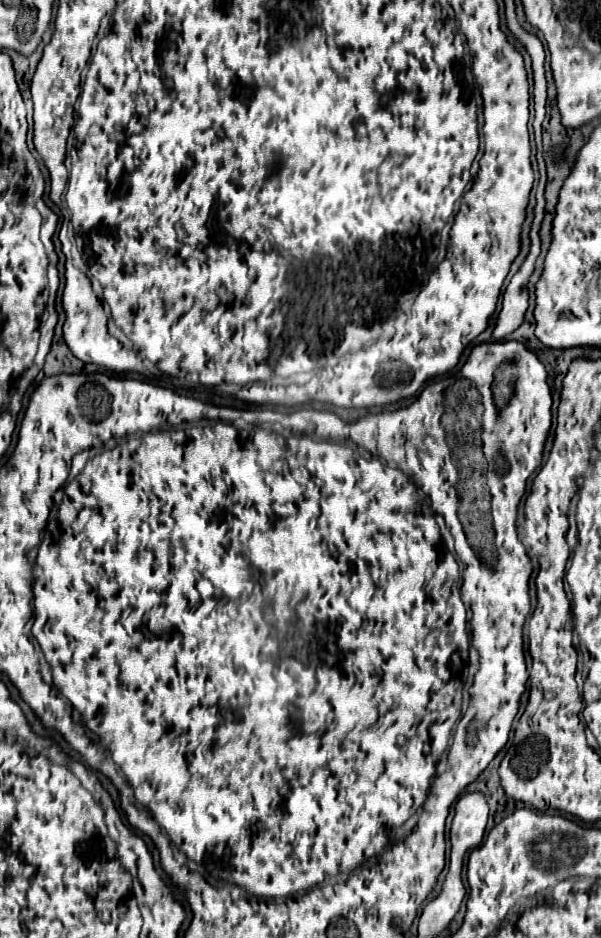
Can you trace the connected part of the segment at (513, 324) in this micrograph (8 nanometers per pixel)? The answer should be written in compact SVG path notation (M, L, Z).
M537 203L533 209L533 221L531 221L531 229L529 229L529 239L531 239L531 249L529 255L525 257L521 269L511 277L505 293L503 293L503 309L497 317L497 327L493 331L493 339L501 341L507 335L511 335L515 329L519 329L519 325L523 323L523 315L529 307L529 295L525 289L525 283L535 267L535 259L539 255L539 223L543 219L543 205Z

